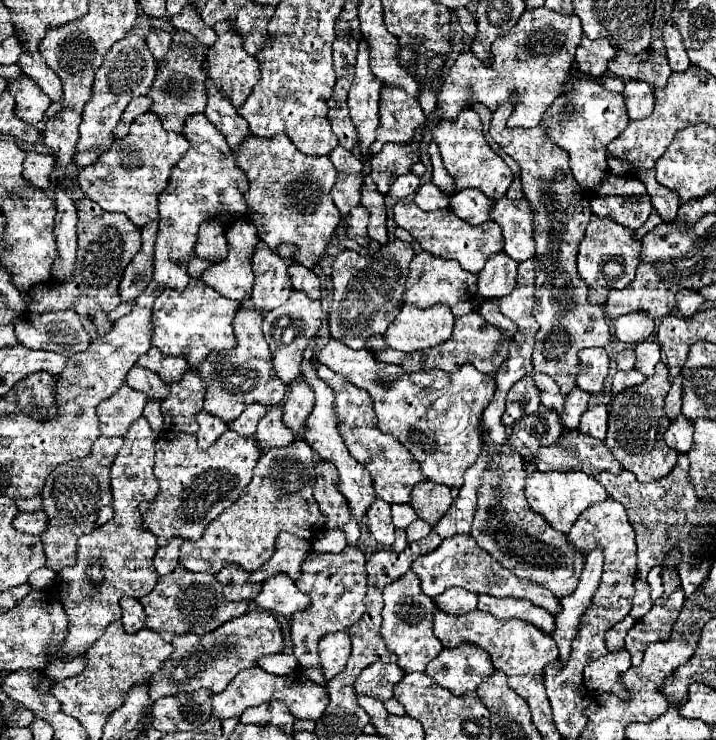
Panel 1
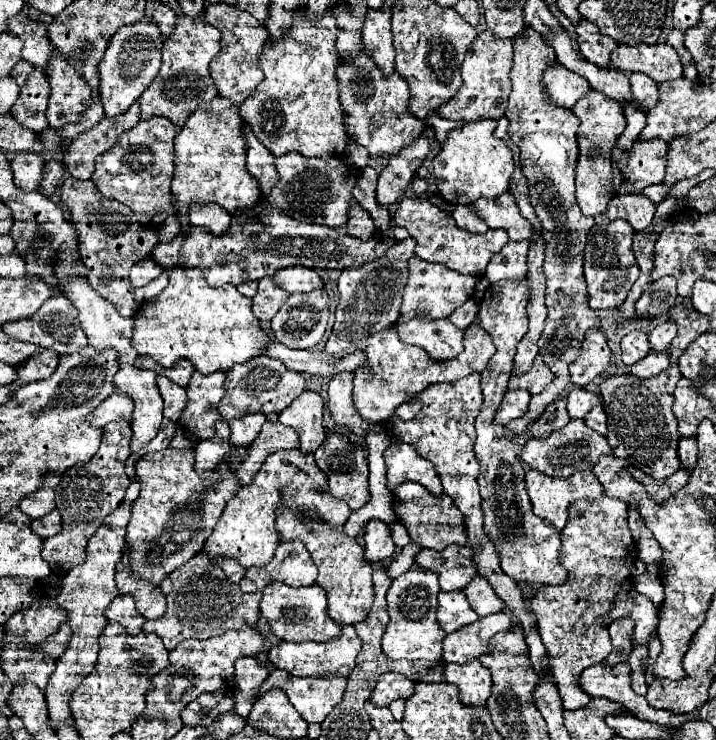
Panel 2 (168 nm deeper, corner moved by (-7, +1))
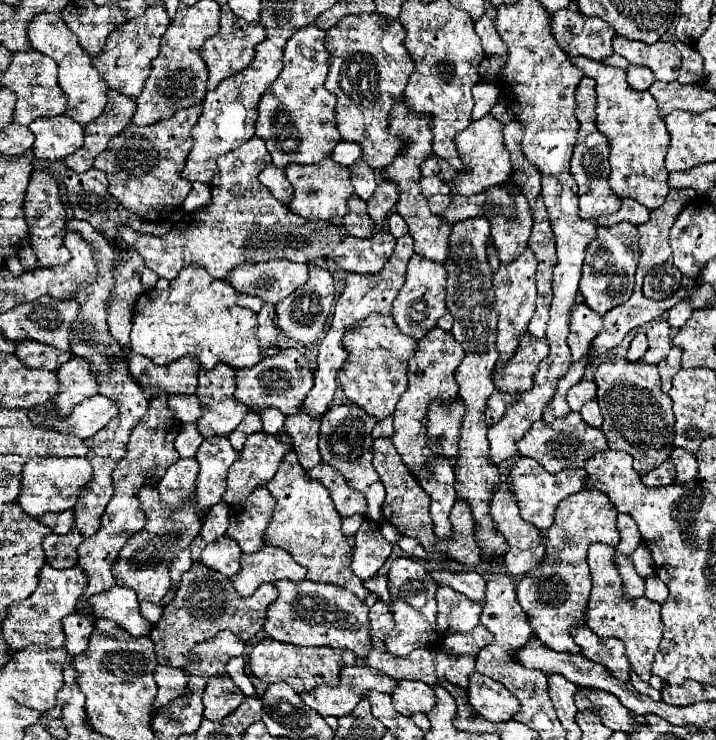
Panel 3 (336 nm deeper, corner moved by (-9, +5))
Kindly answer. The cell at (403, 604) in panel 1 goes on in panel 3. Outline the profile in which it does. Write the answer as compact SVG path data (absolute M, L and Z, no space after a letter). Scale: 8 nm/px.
M397 558L391 564L391 570L387 572L389 580L389 592L393 600L393 618L395 618L395 628L387 636L387 650L395 656L409 656L417 648L439 648L443 642L441 630L437 630L435 614L437 614L437 602L435 602L435 592L437 584L429 576L429 570L419 560L413 558Z

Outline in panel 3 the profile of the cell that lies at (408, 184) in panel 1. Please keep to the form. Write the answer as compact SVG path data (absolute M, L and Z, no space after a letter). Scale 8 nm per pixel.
M427 176L421 178L421 192L423 196L433 196L433 194L451 194L449 184L441 180L439 176Z

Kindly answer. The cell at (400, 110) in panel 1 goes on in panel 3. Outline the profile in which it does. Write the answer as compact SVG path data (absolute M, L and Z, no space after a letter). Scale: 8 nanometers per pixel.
M349 14L325 32L325 48L331 54L325 88L337 96L335 124L345 142L361 146L361 160L373 170L393 162L403 148L401 138L389 134L387 120L393 98L403 98L409 76L415 68L405 46L401 22L385 22L381 14Z

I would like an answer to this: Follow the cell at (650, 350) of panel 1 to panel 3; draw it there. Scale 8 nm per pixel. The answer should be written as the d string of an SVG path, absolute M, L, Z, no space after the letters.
M683 298L681 302L677 302L671 310L669 310L669 326L673 328L673 330L677 330L677 328L681 328L681 324L685 324L687 320L689 320L689 316L693 314L693 304L691 304L691 300L689 298Z

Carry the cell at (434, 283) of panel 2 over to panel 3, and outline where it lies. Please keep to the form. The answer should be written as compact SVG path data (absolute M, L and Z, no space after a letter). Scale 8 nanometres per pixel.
M415 254L409 260L407 280L401 292L397 294L393 302L393 310L391 310L395 324L403 334L415 340L421 340L429 330L437 326L437 320L445 314L445 278L447 278L447 272L441 264L435 264L419 254Z

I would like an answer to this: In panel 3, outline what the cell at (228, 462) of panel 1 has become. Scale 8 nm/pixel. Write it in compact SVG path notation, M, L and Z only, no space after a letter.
M151 484L143 486L139 496L141 496L143 512L147 516L147 524L143 530L133 534L129 542L123 546L121 554L117 556L117 562L113 564L113 576L117 584L135 590L139 602L161 604L161 598L167 594L171 586L167 564L177 556L177 552L191 546L203 522L201 522L201 514L195 510L195 496L189 498L189 502L185 502L179 510L173 510L173 512L161 506L159 492Z

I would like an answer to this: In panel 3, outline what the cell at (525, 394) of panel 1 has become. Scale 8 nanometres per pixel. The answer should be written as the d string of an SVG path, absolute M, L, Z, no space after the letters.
M495 390L489 396L487 408L485 408L485 422L487 422L487 426L493 426L493 422L497 422L505 414L505 408L509 404L513 404L513 402L517 402L517 394L515 392L499 392L499 390Z

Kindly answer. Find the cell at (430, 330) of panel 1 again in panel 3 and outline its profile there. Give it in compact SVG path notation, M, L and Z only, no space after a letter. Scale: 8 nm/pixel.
M433 328L425 338L421 338L415 346L415 352L409 356L407 370L409 370L409 386L401 400L397 402L397 410L393 414L395 418L395 432L393 432L393 446L399 452L403 464L411 470L413 476L421 474L437 454L429 450L429 438L425 434L427 426L427 410L429 404L435 400L451 402L457 398L457 382L455 382L455 370L463 360L463 348L455 342L451 332Z

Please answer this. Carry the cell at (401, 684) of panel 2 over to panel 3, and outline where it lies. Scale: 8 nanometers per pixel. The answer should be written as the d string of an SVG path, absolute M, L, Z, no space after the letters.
M399 680L397 690L391 696L395 710L403 716L413 716L415 712L429 712L437 702L433 688L417 680Z

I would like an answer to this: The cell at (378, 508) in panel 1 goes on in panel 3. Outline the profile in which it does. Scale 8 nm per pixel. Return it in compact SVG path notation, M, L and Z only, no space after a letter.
M365 518L361 528L355 534L351 570L361 580L369 580L385 564L389 554L391 554L391 544L383 538L381 526L377 522Z

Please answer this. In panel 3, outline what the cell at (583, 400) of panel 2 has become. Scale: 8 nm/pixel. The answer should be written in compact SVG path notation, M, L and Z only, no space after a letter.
M581 380L579 384L575 384L569 392L567 392L567 404L573 412L579 412L581 406L589 400L595 400L595 392L597 392L597 386L595 382L587 382L587 380Z

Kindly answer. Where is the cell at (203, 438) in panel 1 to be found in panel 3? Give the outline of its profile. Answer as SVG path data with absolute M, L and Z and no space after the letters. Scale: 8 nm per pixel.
M213 436L203 440L201 448L197 450L199 462L199 476L197 476L197 496L195 506L201 512L209 512L217 502L221 502L225 492L225 478L229 466L237 460L239 452L223 436Z

